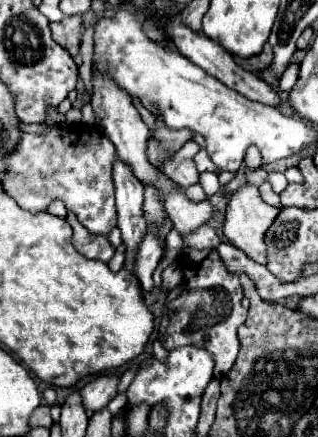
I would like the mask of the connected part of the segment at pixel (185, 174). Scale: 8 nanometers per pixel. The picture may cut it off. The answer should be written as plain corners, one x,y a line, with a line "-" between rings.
149,141
149,159
155,167
161,167
163,173
167,173
167,177
171,177
173,181
177,181
183,187
189,187
193,183
199,181
199,171
197,165
193,161
193,157
197,155
199,145
195,141
187,141
187,145
183,145
179,151
175,153
167,153
159,141

